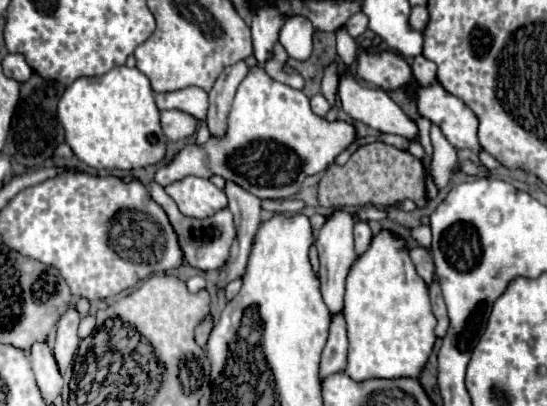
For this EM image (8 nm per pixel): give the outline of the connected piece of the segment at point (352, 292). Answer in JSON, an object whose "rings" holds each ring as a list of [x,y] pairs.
{"rings":[[[382,230],[372,238],[370,248],[354,262],[348,280],[346,280],[346,296],[344,296],[344,320],[348,330],[348,366],[346,374],[356,380],[368,378],[418,378],[422,368],[428,362],[428,356],[434,348],[436,336],[434,326],[436,318],[430,310],[430,298],[424,280],[416,274],[416,268],[408,256],[406,242],[396,240],[388,230]]]}

